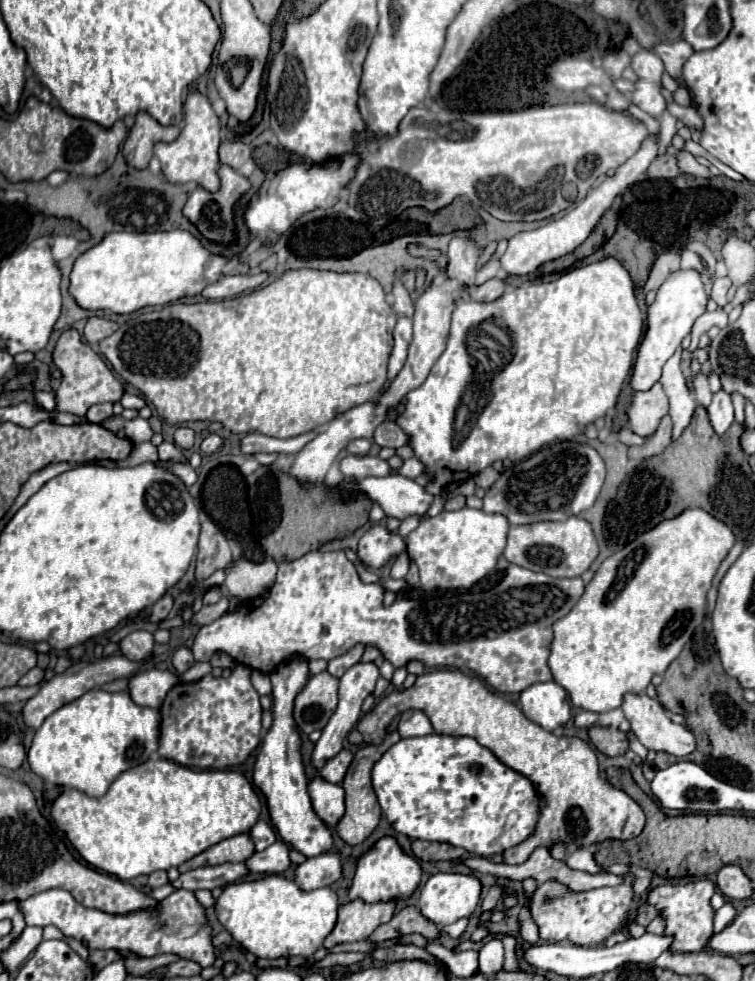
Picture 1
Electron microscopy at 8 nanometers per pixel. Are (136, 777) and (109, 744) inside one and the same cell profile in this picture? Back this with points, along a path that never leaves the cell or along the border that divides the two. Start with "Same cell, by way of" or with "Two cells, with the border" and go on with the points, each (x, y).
Two cells, with the border (64, 789), (77, 789), (90, 797), (102, 797), (102, 795), (108, 792), (110, 785), (124, 771), (142, 765), (148, 759), (158, 757)

